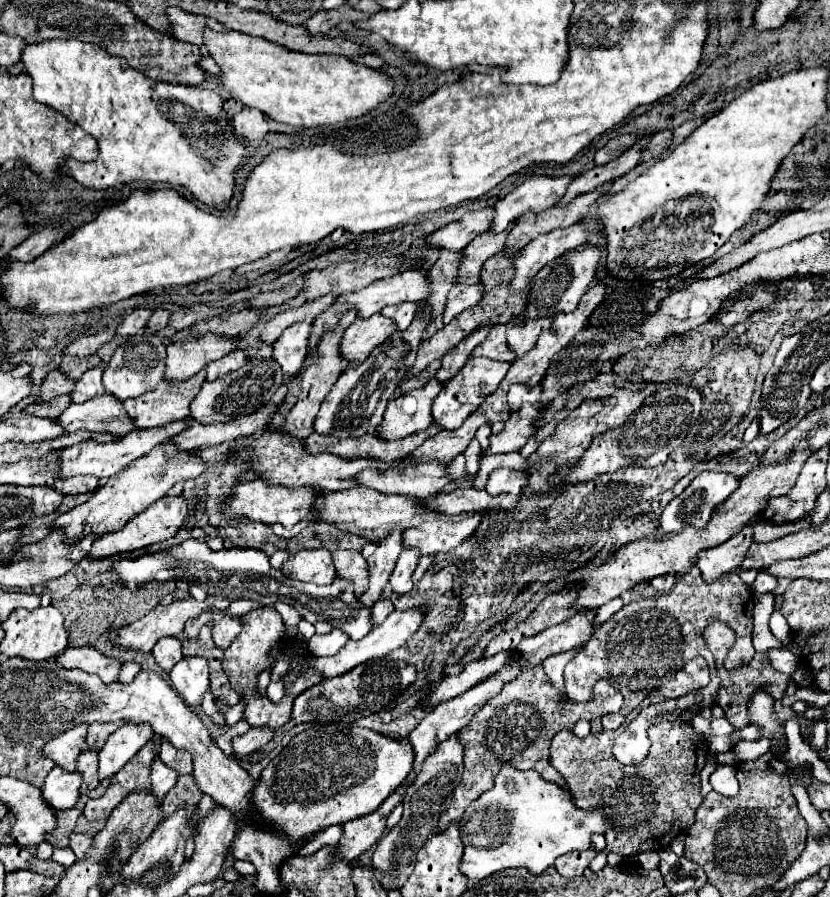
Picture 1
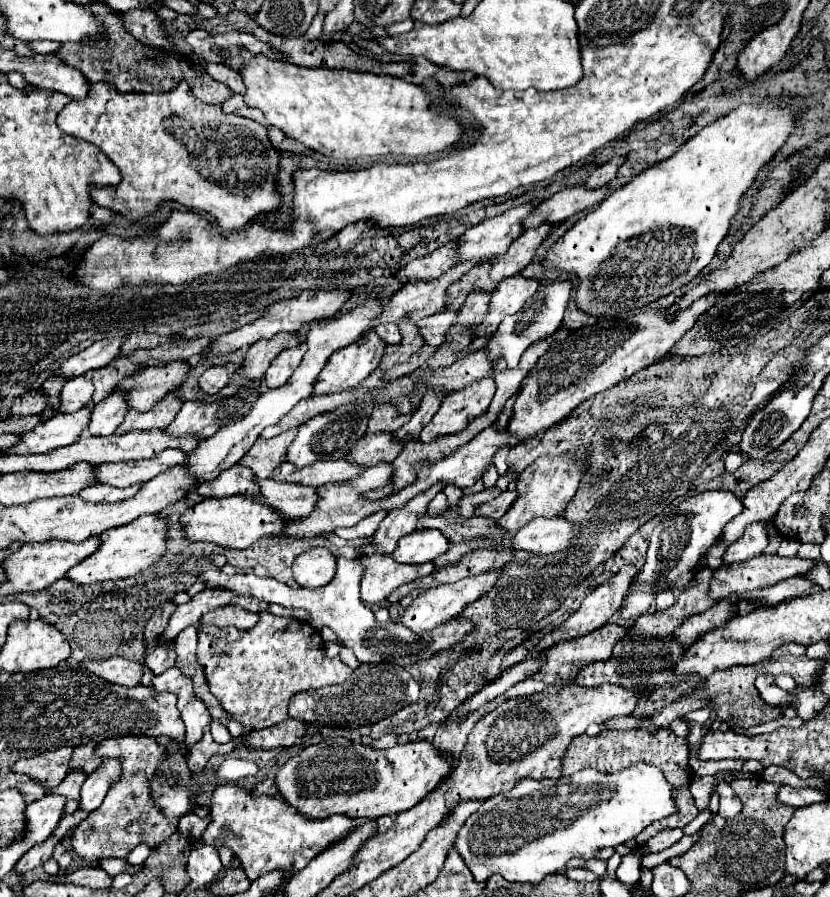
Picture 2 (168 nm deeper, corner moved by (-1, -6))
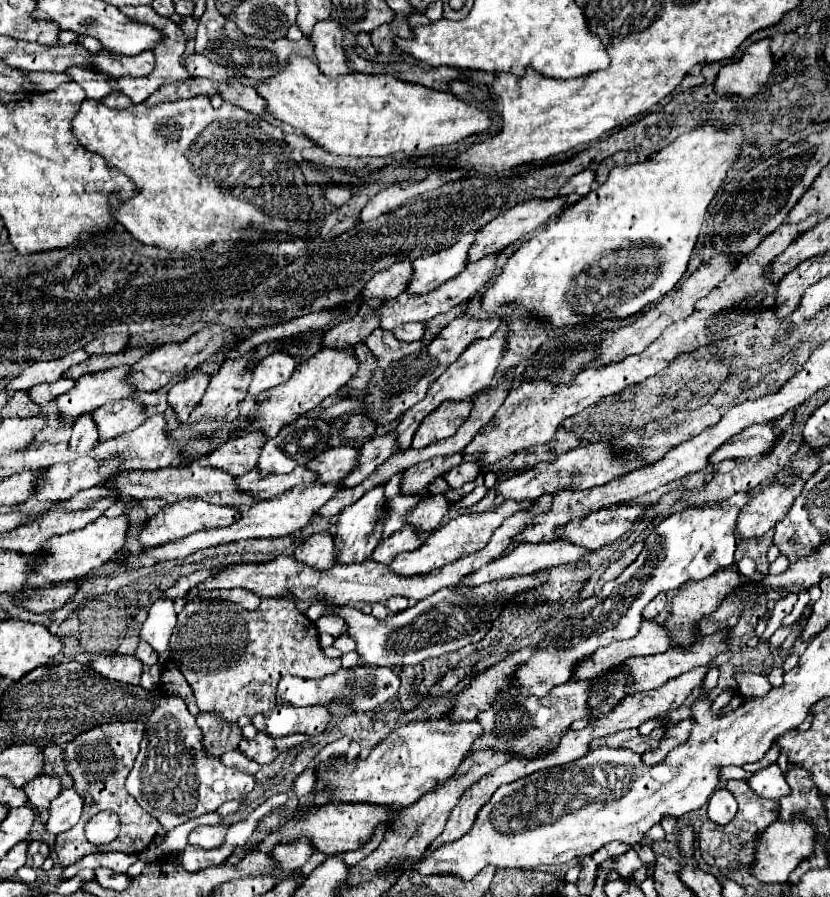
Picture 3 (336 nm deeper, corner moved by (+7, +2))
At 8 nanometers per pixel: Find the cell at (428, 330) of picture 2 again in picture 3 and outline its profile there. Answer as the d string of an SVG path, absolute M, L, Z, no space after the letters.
M412 322L412 324L404 324L404 326L396 326L396 330L392 330L392 334L400 342L416 342L416 340L422 340L422 336L424 336L424 324Z

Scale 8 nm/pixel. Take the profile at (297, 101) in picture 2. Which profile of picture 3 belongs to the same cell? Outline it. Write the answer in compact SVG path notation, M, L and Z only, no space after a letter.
M294 56L284 72L276 74L274 78L268 78L266 84L258 86L258 94L266 100L268 112L274 118L294 126L296 130L302 130L320 148L334 154L346 154L346 156L358 156L358 158L390 156L396 152L424 154L432 148L454 144L472 134L486 132L492 124L490 116L484 110L478 110L462 102L450 92L436 92L424 86L414 86L394 76L366 76L360 72L338 76L338 78L326 78L318 70L318 64L314 60L300 58L300 56Z

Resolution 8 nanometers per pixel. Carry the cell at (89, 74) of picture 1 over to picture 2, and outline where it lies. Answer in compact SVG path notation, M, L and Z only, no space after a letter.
M90 82L88 84L88 94L84 100L72 100L68 106L64 106L64 110L58 114L56 118L58 126L62 132L66 134L72 134L72 136L78 136L90 144L96 144L118 168L120 168L120 174L122 174L122 182L116 184L116 186L92 186L90 190L90 198L92 202L96 202L98 206L106 206L106 208L112 208L120 214L124 214L126 218L132 218L132 220L138 220L142 218L144 214L152 214L154 208L162 202L162 200L178 200L180 204L184 204L186 208L190 210L196 210L196 212L206 212L210 216L216 218L216 222L224 228L224 230L240 230L246 226L248 220L252 220L256 214L260 212L272 212L278 208L280 204L280 198L276 196L274 192L274 178L276 178L276 172L278 172L278 150L270 144L268 140L268 134L266 134L266 126L254 122L254 120L248 120L248 118L242 118L242 116L236 116L236 114L224 114L220 106L212 106L212 104L204 104L200 102L188 84L178 82L178 86L174 90L168 90L168 92L158 92L158 94L152 94L152 92L118 92L110 82Z

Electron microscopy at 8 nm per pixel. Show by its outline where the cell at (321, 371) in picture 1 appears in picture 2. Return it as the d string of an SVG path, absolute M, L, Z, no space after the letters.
M298 428L286 430L270 440L258 440L242 458L242 464L250 466L258 478L270 478L272 472L284 462L284 450L288 450L292 438L296 438L296 430Z

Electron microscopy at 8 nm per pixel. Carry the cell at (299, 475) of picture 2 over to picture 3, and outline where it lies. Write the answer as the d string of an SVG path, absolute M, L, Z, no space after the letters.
M296 466L294 472L290 474L272 474L266 478L260 478L260 472L252 470L244 476L238 476L236 486L240 486L240 490L248 490L248 494L256 494L256 498L268 500L294 488L300 482L314 482L314 480L316 480L314 472L310 472L306 466Z

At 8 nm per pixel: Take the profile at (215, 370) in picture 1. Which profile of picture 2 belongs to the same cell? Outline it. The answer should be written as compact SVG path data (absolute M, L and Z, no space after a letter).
M210 366L200 378L198 384L204 392L208 394L216 394L218 390L222 390L226 384L230 382L230 372L224 366Z

